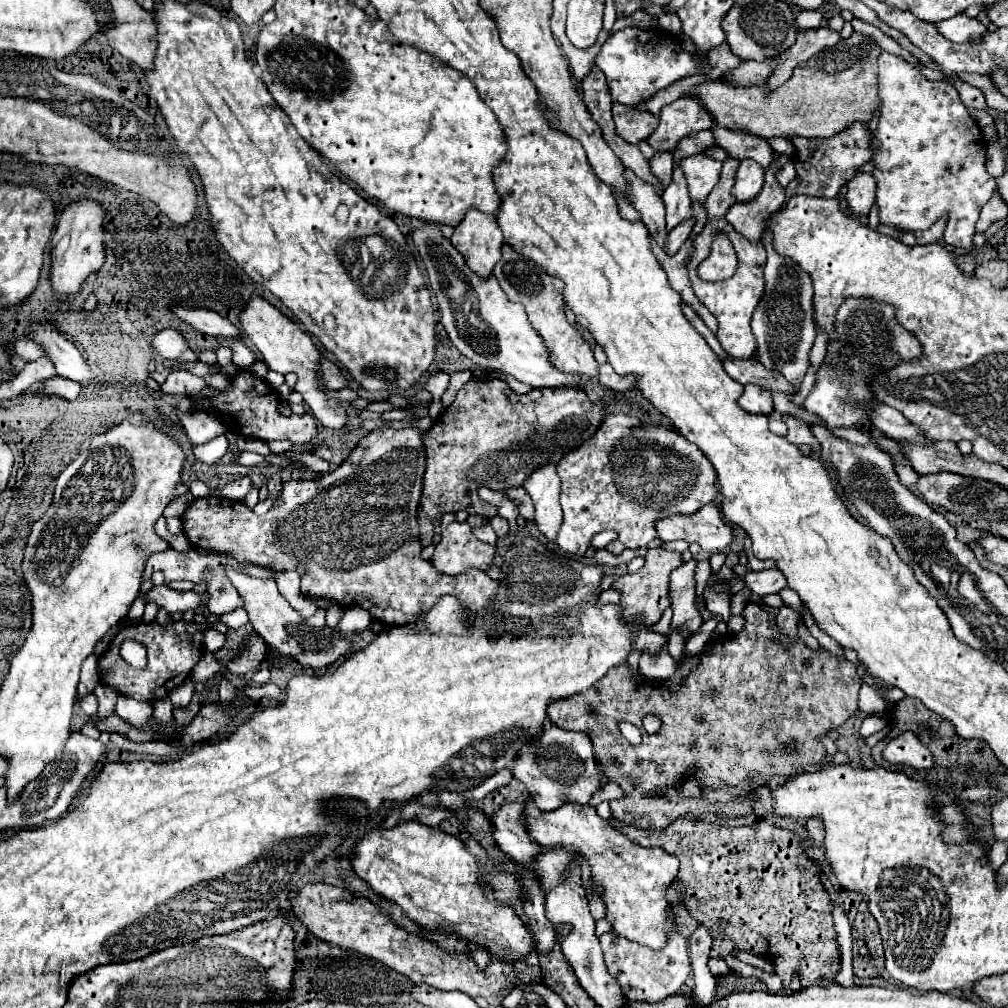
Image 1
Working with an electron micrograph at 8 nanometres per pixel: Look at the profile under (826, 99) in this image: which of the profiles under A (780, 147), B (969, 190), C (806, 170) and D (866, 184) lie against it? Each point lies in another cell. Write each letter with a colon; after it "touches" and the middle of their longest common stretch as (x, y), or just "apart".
A: touches (777, 136)
B: touches (877, 80)
C: touches (829, 135)
D: apart

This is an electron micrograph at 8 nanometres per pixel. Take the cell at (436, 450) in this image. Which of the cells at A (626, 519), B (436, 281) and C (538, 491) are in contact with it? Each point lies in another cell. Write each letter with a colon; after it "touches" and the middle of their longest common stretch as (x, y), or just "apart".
A: touches (583, 441)
B: touches (555, 387)
C: touches (537, 469)

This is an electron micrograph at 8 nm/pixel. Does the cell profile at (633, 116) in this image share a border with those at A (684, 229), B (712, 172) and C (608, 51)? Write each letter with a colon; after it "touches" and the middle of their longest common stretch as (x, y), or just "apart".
A: apart
B: apart
C: touches (626, 105)

